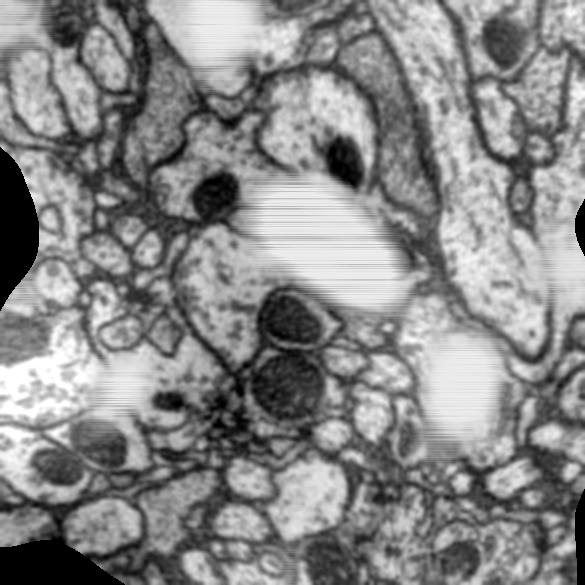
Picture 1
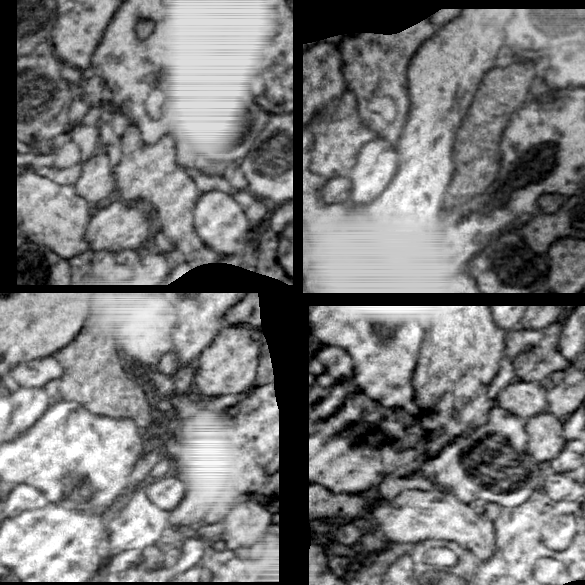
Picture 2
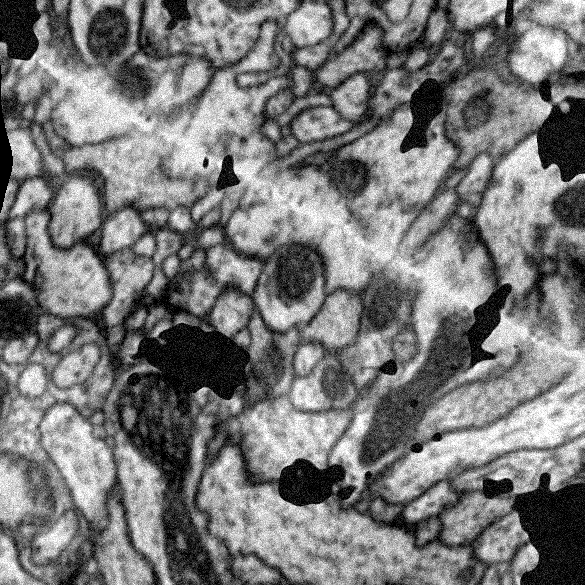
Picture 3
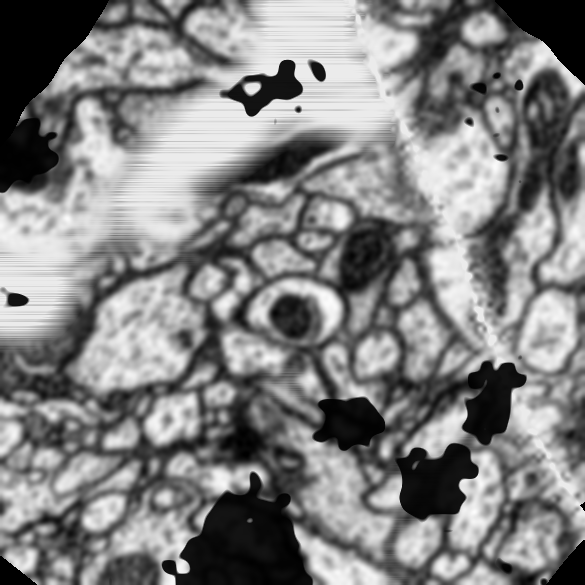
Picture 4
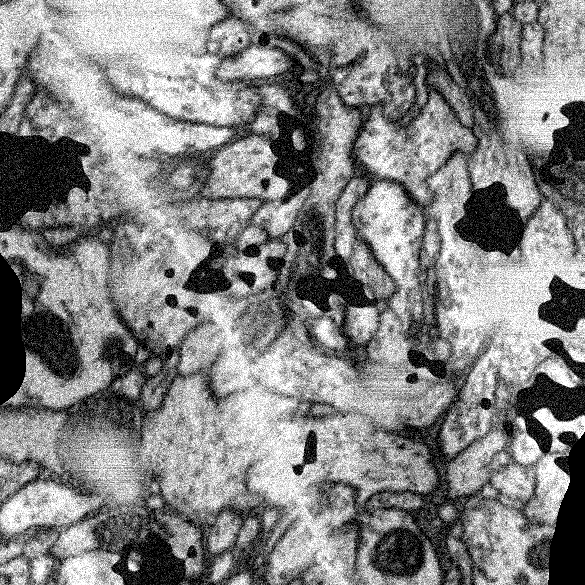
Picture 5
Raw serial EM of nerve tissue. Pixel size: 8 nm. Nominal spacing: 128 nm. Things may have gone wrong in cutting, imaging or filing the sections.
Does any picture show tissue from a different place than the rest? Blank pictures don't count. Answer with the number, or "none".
none

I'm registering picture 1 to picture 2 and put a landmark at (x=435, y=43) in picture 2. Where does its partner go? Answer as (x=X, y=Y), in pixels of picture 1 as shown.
(x=436, y=3)

